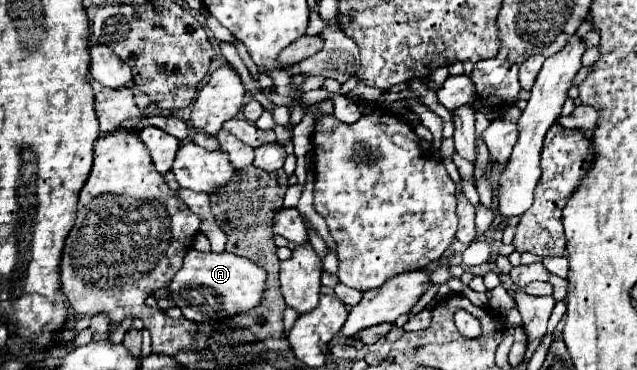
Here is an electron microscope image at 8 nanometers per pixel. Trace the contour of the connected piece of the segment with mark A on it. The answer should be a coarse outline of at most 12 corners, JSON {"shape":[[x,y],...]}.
{"shape":[[191,248],[169,296],[193,322],[257,308],[267,272]]}

